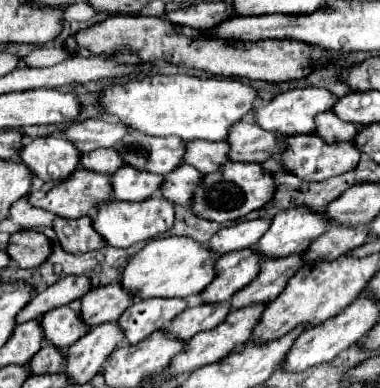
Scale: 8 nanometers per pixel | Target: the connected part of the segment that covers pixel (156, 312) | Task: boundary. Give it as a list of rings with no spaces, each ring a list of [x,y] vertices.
[[[150,298],[138,300],[118,318],[120,330],[128,344],[136,344],[148,338],[152,332],[162,330],[172,318],[186,310],[186,300],[182,298]]]

